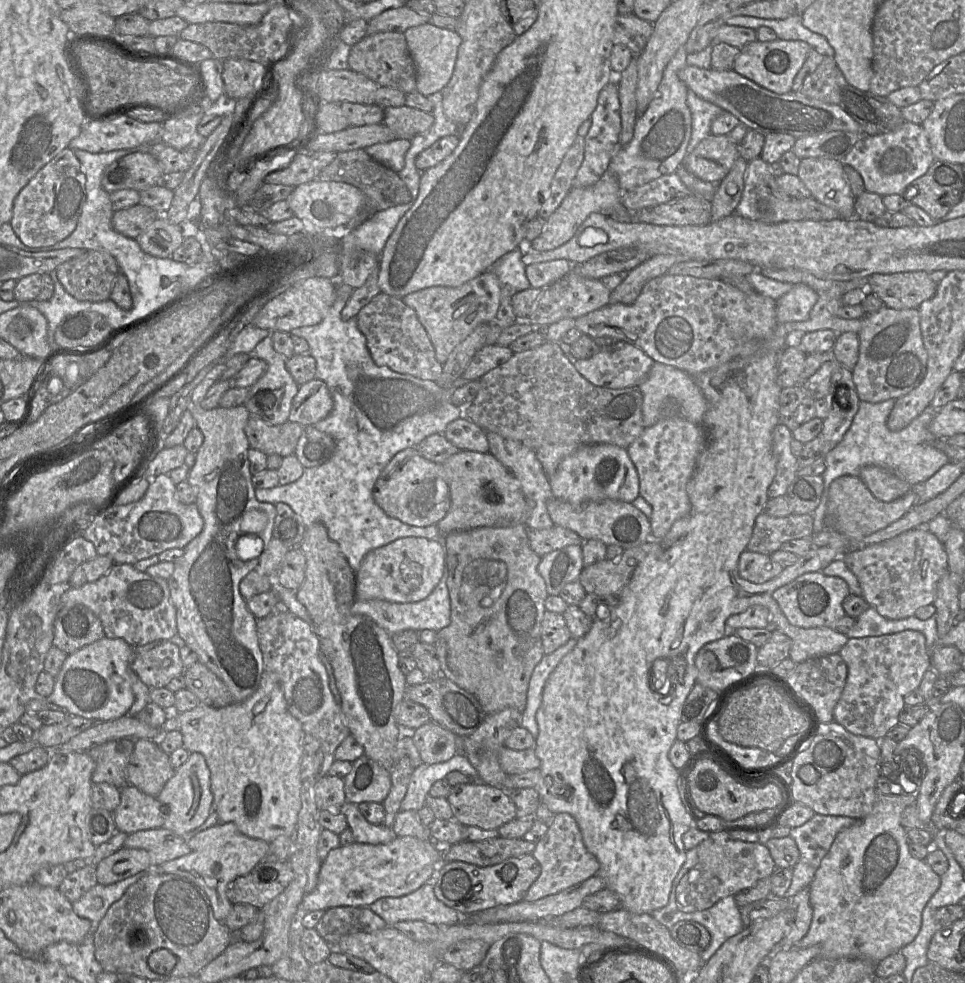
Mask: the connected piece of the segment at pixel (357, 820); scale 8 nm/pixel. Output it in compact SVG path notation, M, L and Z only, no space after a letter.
M345 802L341 811L346 815L348 828L351 829L355 842L382 844L391 842L396 834L391 827L384 824L373 824L367 821L358 808L358 804Z

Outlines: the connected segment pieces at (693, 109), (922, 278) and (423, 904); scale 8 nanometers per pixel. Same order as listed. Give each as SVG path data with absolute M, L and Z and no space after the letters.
M690 90L687 94L687 105L692 118L692 134L687 147L687 153L690 153L701 140L711 134L712 121L725 110L699 98Z
M924 271L875 273L866 281L868 292L882 300L886 307L898 310L918 309L922 302L935 295L937 289L937 283Z
M426 883L404 896L380 898L368 908L380 916L387 927L403 921L424 921L448 926L461 922L463 918L456 910L436 898L432 883Z

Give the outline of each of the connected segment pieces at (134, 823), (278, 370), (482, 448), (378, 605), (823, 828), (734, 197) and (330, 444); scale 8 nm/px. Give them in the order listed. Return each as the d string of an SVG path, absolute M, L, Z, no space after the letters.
M127 784L120 789L120 804L113 813L118 830L131 834L162 827L167 818L167 807L157 797Z
M271 335L261 340L255 347L253 355L268 364L267 371L249 388L244 406L251 415L258 416L267 424L279 425L288 421L291 406L299 385L286 368L286 358L273 346Z
M465 416L449 423L443 434L460 451L487 453L490 450L486 431Z
M446 567L445 573L437 586L430 595L423 600L411 603L395 603L385 600L355 599L351 606L351 612L371 618L390 635L407 629L414 631L429 629L437 632L448 626L451 622L451 601L447 585Z
M815 814L804 825L791 829L792 837L800 851L800 858L793 867L793 877L787 898L810 887L822 859L829 852L837 834L858 822L859 819Z
M738 157L728 174L719 182L710 199L711 222L717 222L735 212L742 197L747 167L748 162Z
M308 425L304 427L294 455L304 468L312 468L326 463L333 456L335 449L336 443L332 436Z

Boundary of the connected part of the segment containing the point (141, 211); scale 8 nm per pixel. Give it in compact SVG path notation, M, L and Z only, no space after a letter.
M139 203L115 211L111 223L118 233L136 239L151 226L157 217L153 209Z

